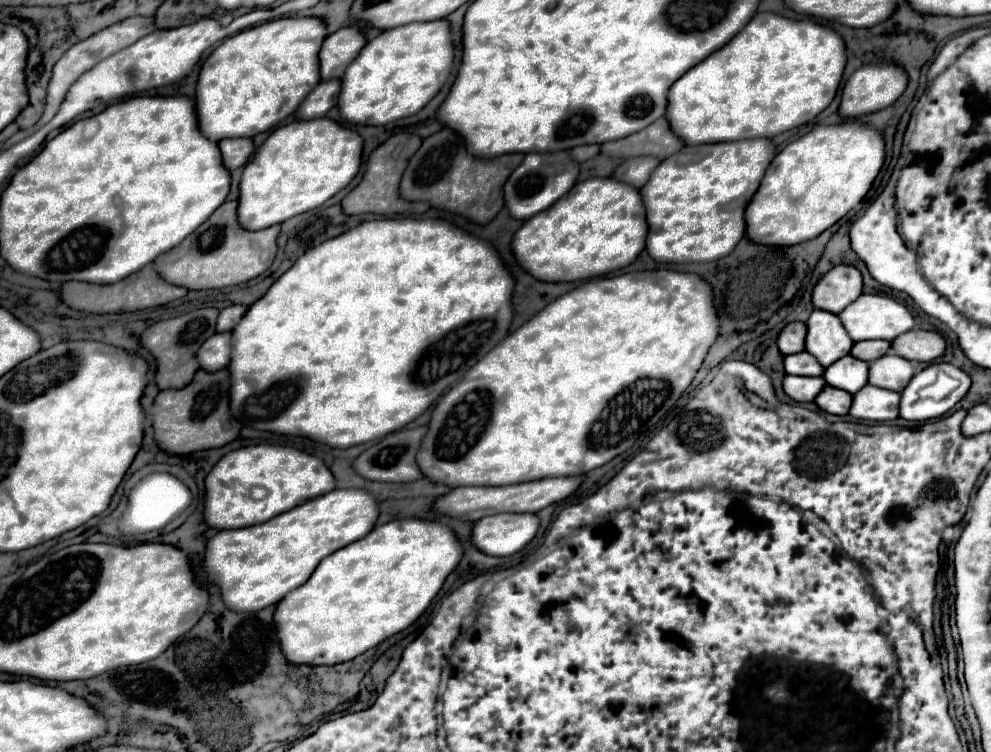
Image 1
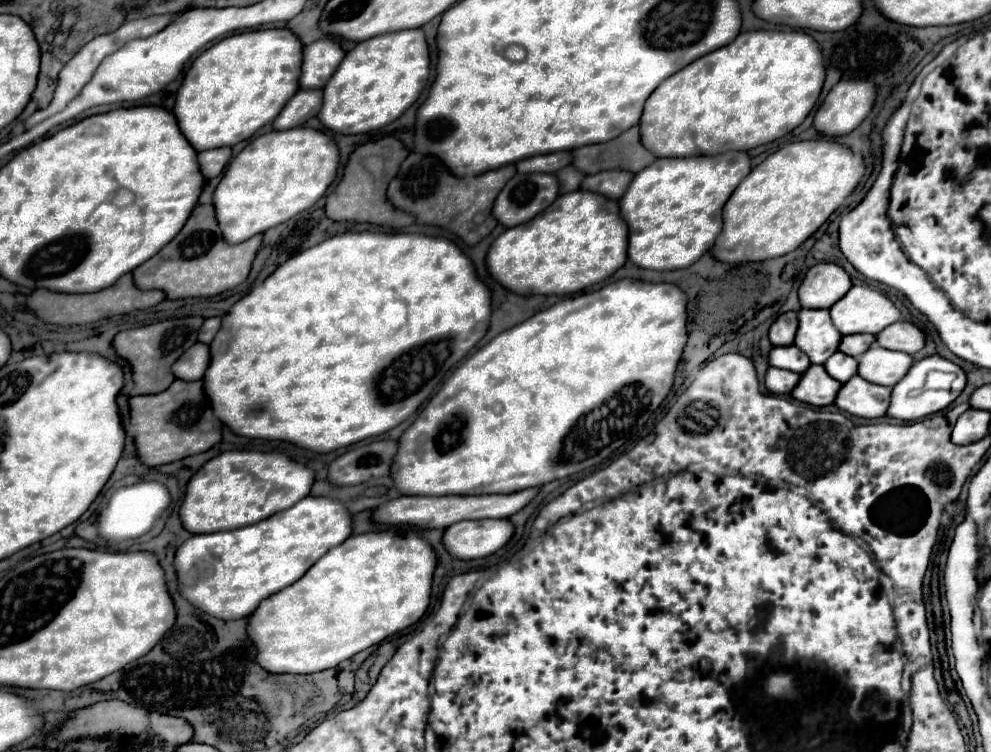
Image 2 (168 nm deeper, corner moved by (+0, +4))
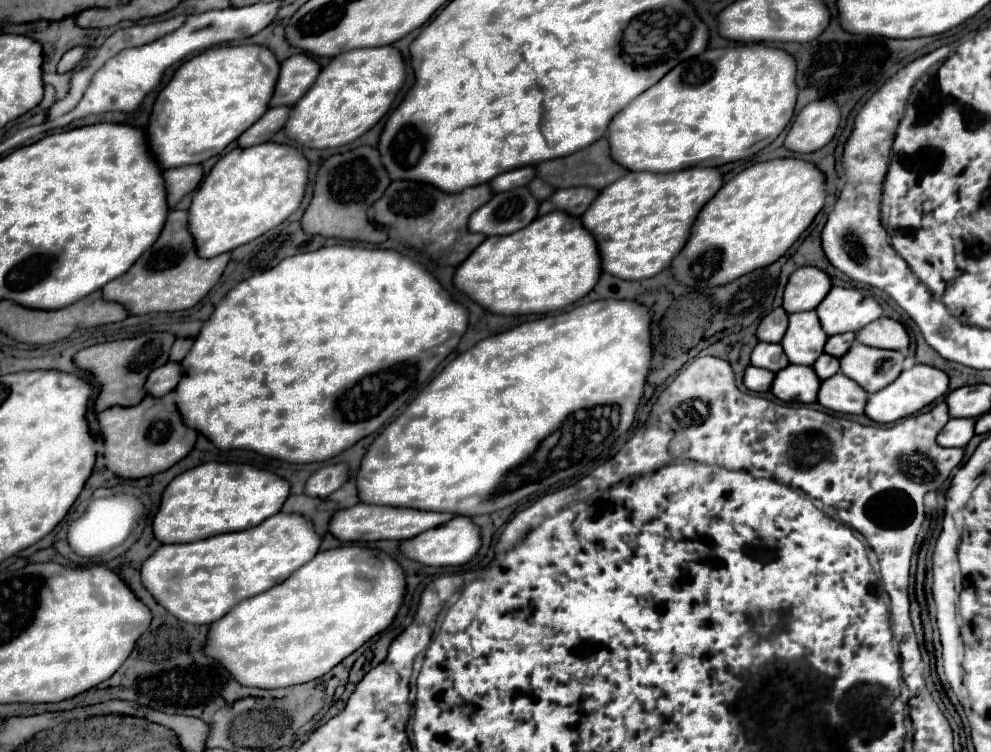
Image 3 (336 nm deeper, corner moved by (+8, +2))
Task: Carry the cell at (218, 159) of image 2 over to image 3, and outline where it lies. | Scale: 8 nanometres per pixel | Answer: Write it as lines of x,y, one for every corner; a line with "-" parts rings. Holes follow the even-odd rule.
186,165
178,169
168,169
162,173
164,185
166,185
166,199
168,207
172,209
186,193
194,191
202,179
202,167
200,165

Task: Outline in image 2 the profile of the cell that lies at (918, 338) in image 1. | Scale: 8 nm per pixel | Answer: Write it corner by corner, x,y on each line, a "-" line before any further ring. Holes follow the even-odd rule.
898,321
886,327
882,333
878,333
876,343
884,349
896,349
896,351
914,355
926,345
926,337
916,325
908,321

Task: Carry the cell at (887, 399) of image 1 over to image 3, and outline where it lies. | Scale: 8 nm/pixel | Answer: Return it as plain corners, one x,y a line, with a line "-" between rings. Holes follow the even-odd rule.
836,373
830,379
824,379
818,391
818,403
826,409
838,411
838,413
850,413
850,415
862,415
866,405
868,393
856,385
856,381
844,377
842,373

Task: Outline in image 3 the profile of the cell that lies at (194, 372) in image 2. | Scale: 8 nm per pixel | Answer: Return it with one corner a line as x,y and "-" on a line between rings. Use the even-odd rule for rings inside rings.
166,363
158,369
154,369
150,375
148,375
148,381
144,385
144,391
146,395
152,395
152,397
164,397
166,393
170,393
176,383
180,381
180,363

